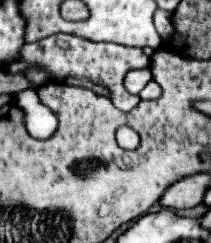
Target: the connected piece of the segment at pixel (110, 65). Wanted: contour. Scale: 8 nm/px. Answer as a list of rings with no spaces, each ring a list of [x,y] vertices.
[[[53,34],[35,44],[25,44],[21,58],[27,62],[35,62],[53,76],[55,82],[83,86],[93,90],[95,94],[107,96],[119,110],[129,112],[137,106],[140,100],[157,100],[161,96],[161,88],[155,80],[151,80],[138,95],[131,95],[123,88],[123,78],[133,68],[147,68],[149,58],[139,48],[129,48],[121,44],[107,44],[107,42],[91,42],[85,38],[77,38],[73,34]]]

